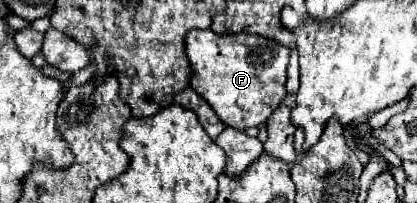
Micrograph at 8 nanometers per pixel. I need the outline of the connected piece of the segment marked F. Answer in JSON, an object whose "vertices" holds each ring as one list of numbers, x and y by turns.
{"vertices":[[190,30,186,54,194,70,190,86,212,106,218,118,236,130,260,126,286,96,288,48,254,34,218,36,212,30]]}

